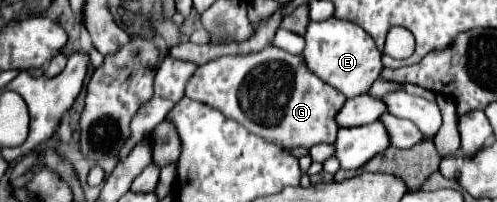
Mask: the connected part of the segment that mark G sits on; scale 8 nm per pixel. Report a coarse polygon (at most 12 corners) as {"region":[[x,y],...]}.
{"region":[[273,45],[185,95],[287,149],[333,143],[343,93]]}

